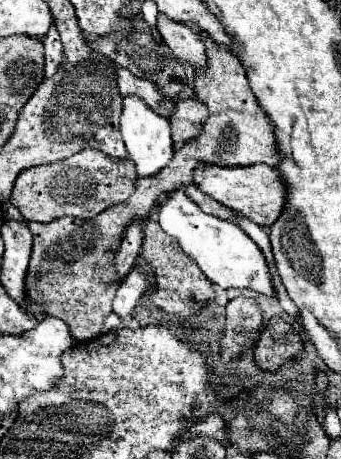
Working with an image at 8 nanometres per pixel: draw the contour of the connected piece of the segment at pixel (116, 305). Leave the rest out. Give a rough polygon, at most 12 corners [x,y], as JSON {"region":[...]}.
{"region":[[135,267],[119,285],[113,313],[129,327],[133,309],[149,289],[149,275]]}

